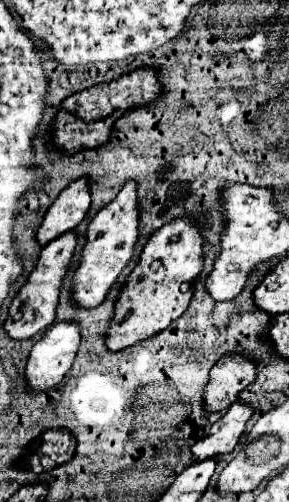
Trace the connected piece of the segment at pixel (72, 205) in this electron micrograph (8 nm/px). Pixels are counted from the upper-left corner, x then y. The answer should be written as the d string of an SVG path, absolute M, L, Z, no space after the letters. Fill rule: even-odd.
M86 176L74 180L68 188L64 188L62 194L48 208L38 228L36 240L40 242L40 246L46 246L50 240L58 238L62 232L74 230L88 214L90 202L92 202L90 182Z

